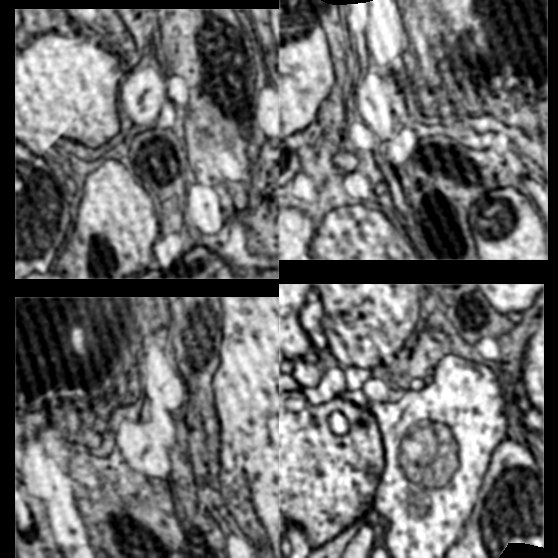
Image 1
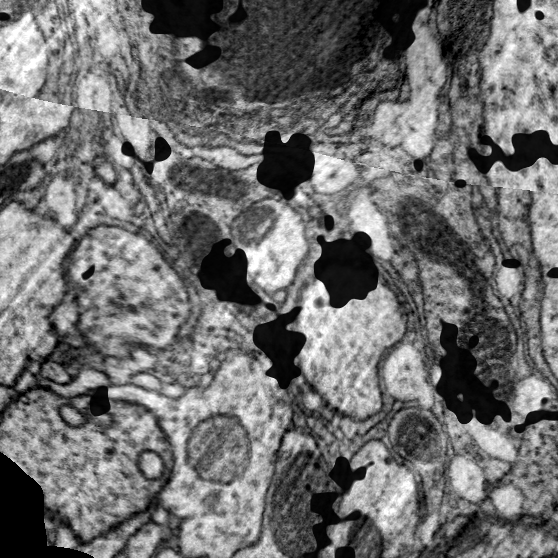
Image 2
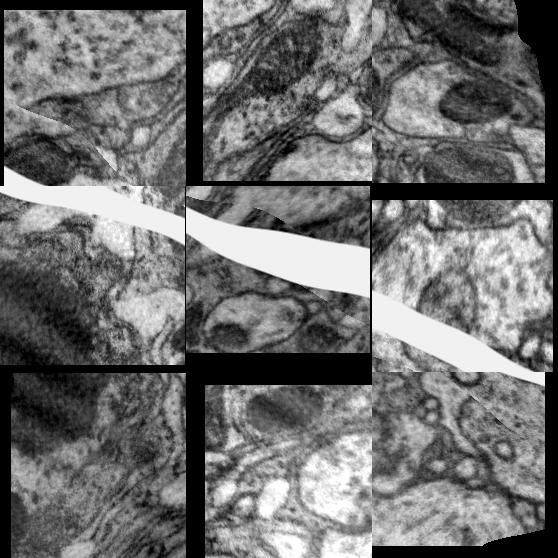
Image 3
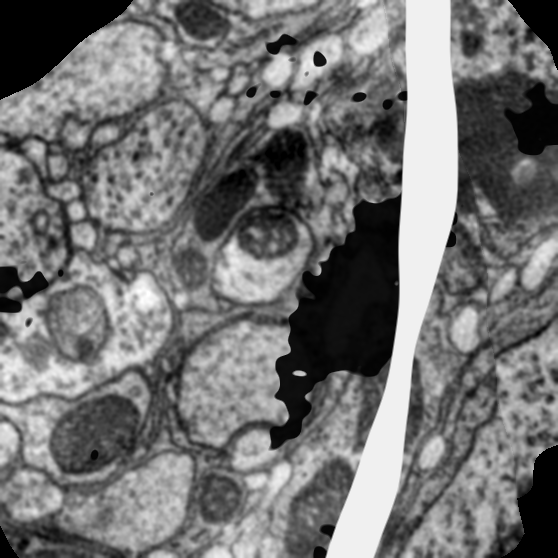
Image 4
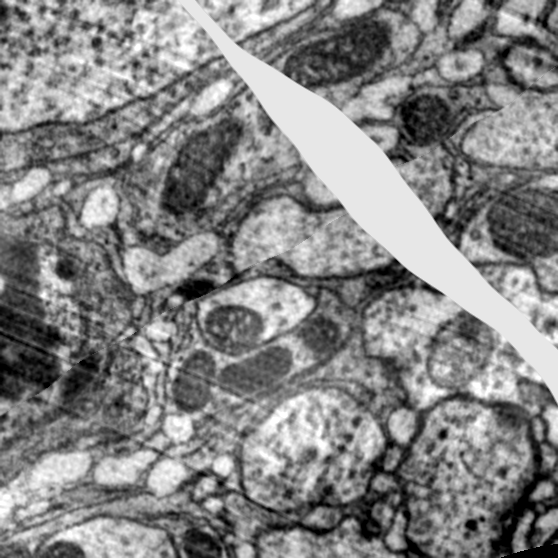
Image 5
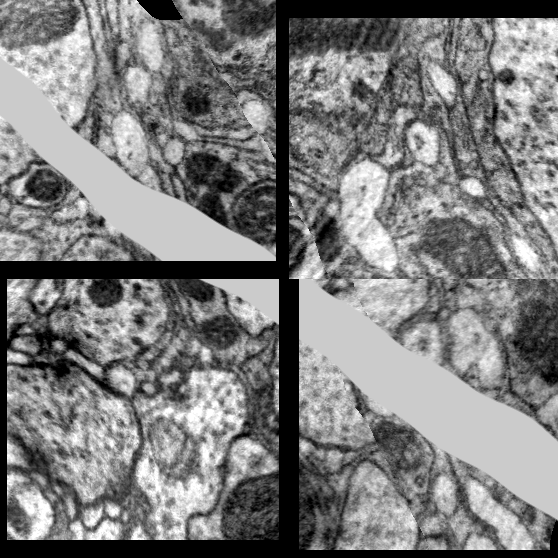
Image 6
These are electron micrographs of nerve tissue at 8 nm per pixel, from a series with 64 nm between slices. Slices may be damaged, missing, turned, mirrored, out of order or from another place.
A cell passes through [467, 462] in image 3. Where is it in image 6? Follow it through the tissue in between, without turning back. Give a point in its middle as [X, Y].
[32, 345]

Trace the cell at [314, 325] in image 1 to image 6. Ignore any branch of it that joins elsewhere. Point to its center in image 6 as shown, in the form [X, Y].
[45, 294]

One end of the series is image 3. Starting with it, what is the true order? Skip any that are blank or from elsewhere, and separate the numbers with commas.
3, 2, 1, 4, 5, 6

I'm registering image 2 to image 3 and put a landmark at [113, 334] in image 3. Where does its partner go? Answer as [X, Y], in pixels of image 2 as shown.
[276, 117]

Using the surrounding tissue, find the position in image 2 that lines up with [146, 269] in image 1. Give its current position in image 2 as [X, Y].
[406, 551]

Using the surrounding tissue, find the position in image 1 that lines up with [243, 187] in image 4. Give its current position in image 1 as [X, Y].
[440, 206]

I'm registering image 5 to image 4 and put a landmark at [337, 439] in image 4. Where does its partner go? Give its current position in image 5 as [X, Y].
[244, 154]

